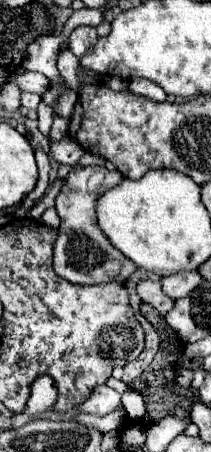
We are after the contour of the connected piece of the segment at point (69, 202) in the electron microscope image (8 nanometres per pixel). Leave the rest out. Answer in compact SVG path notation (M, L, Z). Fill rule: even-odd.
M74 166L66 176L66 186L56 196L56 212L62 220L60 234L54 244L54 270L60 278L74 284L100 284L100 282L126 282L126 278L136 270L136 266L118 252L100 232L94 216L94 192L88 186L94 168Z

